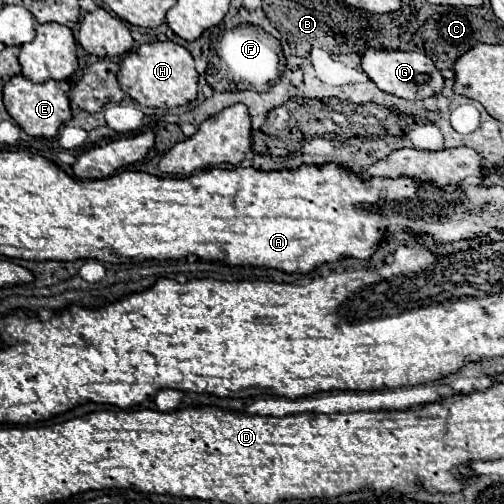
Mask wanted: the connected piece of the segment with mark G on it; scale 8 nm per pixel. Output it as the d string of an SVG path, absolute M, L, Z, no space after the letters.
M367 50L361 56L361 66L363 70L369 74L369 78L383 90L389 92L393 96L399 98L409 98L409 100L417 100L417 98L429 98L429 96L437 96L441 94L445 80L441 76L441 72L437 70L435 62L419 52L393 52L393 50Z

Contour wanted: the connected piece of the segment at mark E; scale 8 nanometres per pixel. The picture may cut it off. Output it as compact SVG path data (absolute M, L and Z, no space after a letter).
M13 76L13 78L7 80L7 84L3 88L3 102L5 102L5 108L11 114L11 118L29 136L37 136L37 138L53 138L53 136L57 136L59 128L73 118L69 98L59 88L59 84L55 80L47 80L43 84L37 84L37 82L31 82L31 80L23 78L23 76Z

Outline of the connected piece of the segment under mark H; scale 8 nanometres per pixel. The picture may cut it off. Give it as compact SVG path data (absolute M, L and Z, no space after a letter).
M171 40L143 44L129 52L121 62L121 72L117 76L123 92L147 108L175 108L193 102L197 98L197 78L199 74L193 56Z

